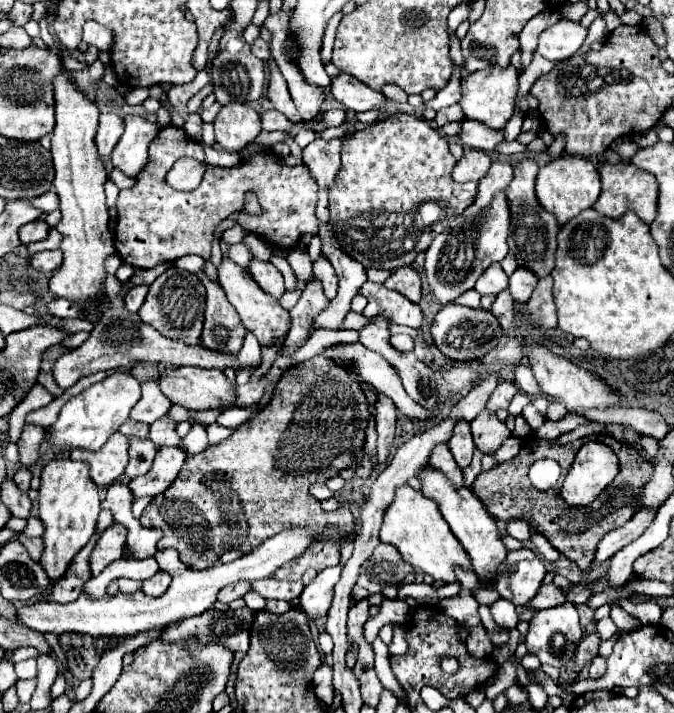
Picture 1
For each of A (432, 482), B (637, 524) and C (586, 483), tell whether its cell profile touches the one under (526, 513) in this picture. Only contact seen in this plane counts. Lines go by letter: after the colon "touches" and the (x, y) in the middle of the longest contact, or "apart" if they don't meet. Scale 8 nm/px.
A: touches (482, 503)
B: touches (608, 532)
C: touches (601, 491)

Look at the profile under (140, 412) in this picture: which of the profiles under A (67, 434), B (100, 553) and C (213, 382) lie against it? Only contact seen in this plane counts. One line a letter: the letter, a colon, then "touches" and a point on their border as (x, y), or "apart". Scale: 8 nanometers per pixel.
A: touches (136, 402)
B: apart
C: touches (163, 393)

